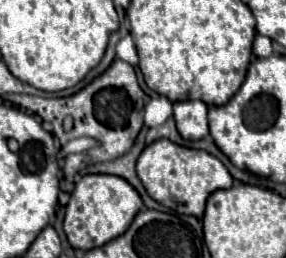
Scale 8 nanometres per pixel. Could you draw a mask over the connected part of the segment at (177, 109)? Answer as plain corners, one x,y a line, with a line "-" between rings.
183,100
173,104
173,118
177,130
185,140
201,140
209,134
207,104
201,100

